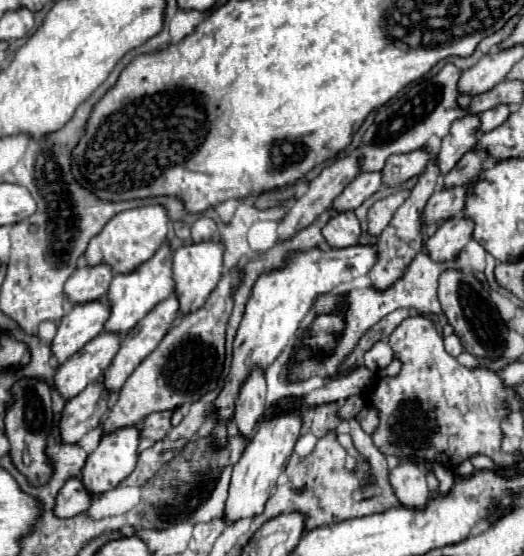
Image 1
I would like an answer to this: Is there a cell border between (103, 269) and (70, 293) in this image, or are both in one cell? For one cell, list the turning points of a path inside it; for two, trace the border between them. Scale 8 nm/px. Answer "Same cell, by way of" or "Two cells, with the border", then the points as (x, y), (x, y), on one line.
Same cell, by way of (85, 284)

